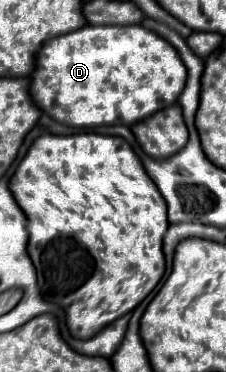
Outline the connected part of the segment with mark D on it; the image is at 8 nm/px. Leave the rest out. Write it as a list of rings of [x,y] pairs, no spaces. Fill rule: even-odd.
[[[84,26],[76,32],[56,36],[50,44],[44,44],[36,56],[36,70],[32,74],[30,94],[34,102],[54,120],[68,126],[94,128],[104,124],[132,126],[162,108],[176,104],[186,86],[186,66],[178,52],[156,32],[144,26]]]

